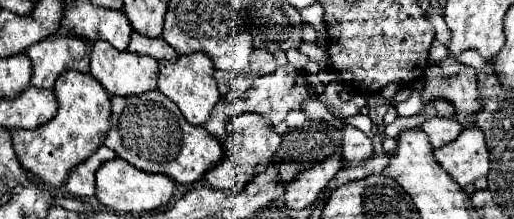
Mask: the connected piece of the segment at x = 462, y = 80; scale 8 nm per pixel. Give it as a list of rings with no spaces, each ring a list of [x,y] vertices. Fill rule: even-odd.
[[[463,65],[463,69],[457,75],[435,75],[425,79],[423,89],[423,103],[427,103],[429,97],[445,97],[451,101],[457,109],[457,121],[461,121],[463,127],[473,125],[469,119],[471,113],[479,111],[479,93],[477,93],[477,71],[469,65]]]

